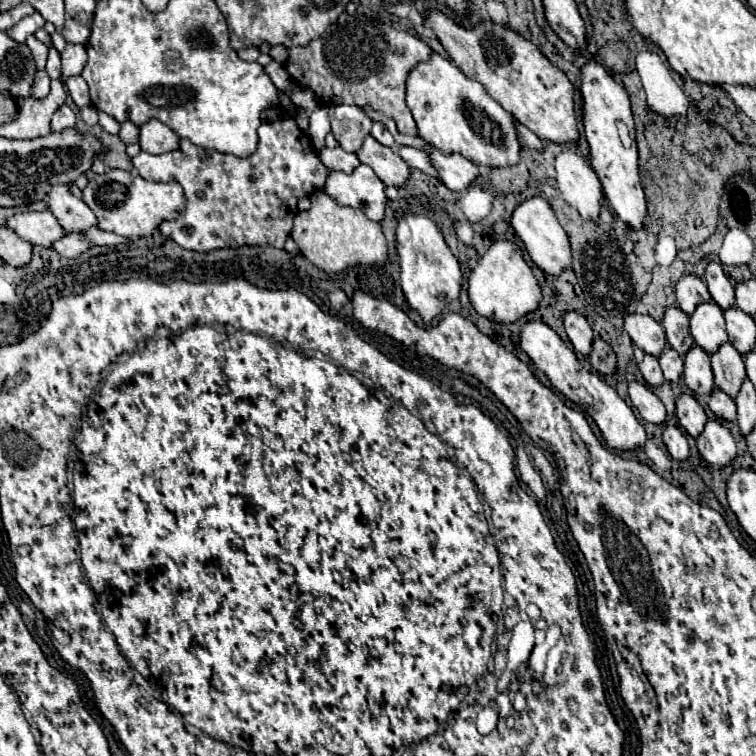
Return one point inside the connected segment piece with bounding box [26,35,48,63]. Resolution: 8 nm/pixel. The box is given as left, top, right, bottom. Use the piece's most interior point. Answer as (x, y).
(39, 50)

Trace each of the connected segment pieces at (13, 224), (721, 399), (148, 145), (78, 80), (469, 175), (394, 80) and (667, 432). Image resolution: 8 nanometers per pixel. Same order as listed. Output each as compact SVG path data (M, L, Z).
M50 211L16 213L12 215L12 219L6 219L6 225L16 235L20 235L20 239L42 247L50 247L56 239L64 235L64 229L60 227L60 223Z
M718 387L712 391L708 407L712 409L712 413L718 419L726 419L726 421L734 421L736 419L736 403L730 395L724 395L724 391L720 391Z
M150 119L140 125L140 147L146 153L160 155L178 147L178 135L158 119Z
M70 77L66 79L66 89L72 97L72 101L78 105L78 107L86 107L90 105L90 97L88 97L88 85L82 77Z
M432 147L432 151L428 153L434 169L440 173L442 183L452 189L452 191L462 191L466 189L480 173L478 173L478 165L474 165L472 161L464 159L458 153L450 153L444 155L442 151L438 151L436 147Z
M342 13L324 35L306 47L290 47L286 71L300 85L326 103L326 105L356 105L364 109L370 105L374 111L384 113L396 121L400 133L418 135L416 123L404 101L404 81L408 71L430 57L432 49L418 37L396 31L384 23L368 17L352 17Z
M664 425L662 439L664 439L664 443L666 443L668 453L670 453L674 459L684 461L684 459L690 455L688 437L686 437L686 433L684 433L680 427L676 427L676 425Z

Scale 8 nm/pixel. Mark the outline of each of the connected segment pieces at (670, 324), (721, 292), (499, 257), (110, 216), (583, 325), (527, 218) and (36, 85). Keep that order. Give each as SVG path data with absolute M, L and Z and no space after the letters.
M670 305L664 313L662 325L664 325L666 339L668 339L670 347L676 349L680 355L684 355L694 343L690 329L688 329L688 315L684 311L680 311L680 307Z
M708 261L706 265L706 273L704 273L704 281L708 285L708 291L712 295L712 299L722 307L722 309L728 309L736 303L734 299L734 287L732 283L728 281L724 269L722 269L722 263L718 261Z
M508 239L494 241L490 249L482 255L478 265L470 273L468 295L470 295L472 307L480 315L492 321L500 321L500 323L518 321L522 315L534 311L542 299L540 285L532 269L528 267L528 263L524 261L522 249L514 241L508 241Z
M110 169L104 175L94 175L82 189L82 199L98 217L98 229L130 239L152 235L160 221L174 219L184 209L184 193L176 181L152 183L142 179L138 173L128 173L122 169Z
M568 311L568 313L564 315L564 327L566 327L568 339L570 339L570 343L574 345L574 349L588 357L588 353L590 353L590 349L592 349L592 339L594 339L592 327L588 325L588 321L586 321L580 313Z
M530 197L524 203L520 203L512 215L512 227L516 235L522 239L522 243L528 249L530 259L550 275L560 275L570 265L570 241L566 231L560 227L552 207L542 197Z
M38 71L34 75L34 83L32 83L32 99L44 99L50 93L50 77L46 75L46 71Z

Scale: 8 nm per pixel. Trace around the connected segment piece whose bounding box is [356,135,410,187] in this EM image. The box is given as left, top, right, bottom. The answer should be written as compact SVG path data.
M366 137L360 151L356 151L360 163L370 165L374 173L384 181L384 185L402 187L410 175L410 167L402 157L392 153L390 147L380 145L374 137Z

